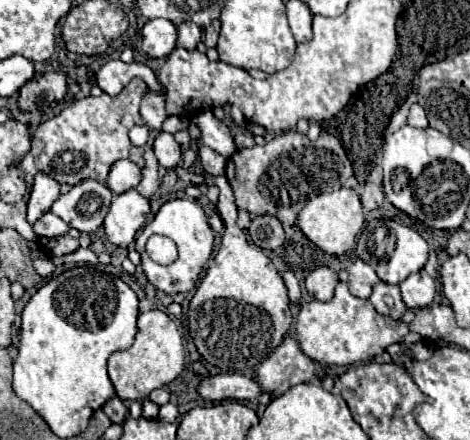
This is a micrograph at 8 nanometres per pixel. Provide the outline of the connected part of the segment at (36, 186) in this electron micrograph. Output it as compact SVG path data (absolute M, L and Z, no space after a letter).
M37 174L27 204L27 222L35 224L45 212L49 212L49 208L57 198L59 198L59 184L47 174Z

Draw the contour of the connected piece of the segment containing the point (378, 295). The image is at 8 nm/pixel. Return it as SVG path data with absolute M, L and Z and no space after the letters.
M377 282L373 286L373 294L371 294L371 304L375 306L375 310L379 314L391 316L395 320L399 320L403 316L403 312L407 310L407 306L401 300L401 292L399 286L393 284L385 284L385 282Z

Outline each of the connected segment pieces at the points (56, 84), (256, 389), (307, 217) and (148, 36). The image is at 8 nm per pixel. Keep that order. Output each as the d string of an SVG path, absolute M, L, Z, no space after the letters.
M63 72L37 74L19 90L17 106L21 112L39 112L53 102L63 100L67 92L67 76Z
M217 374L217 376L205 378L199 384L199 394L211 402L255 400L261 394L261 386L253 378L247 378L241 374Z
M341 188L329 194L319 194L317 198L309 200L307 206L299 212L297 224L301 228L301 232L315 244L319 246L323 252L327 254L335 254L341 256L349 250L355 248L357 236L363 230L365 224L365 216L363 216L363 208L361 208L361 200L355 194L355 190L351 188Z
M165 18L147 20L147 24L141 30L141 36L143 52L153 58L165 58L177 44L177 28Z

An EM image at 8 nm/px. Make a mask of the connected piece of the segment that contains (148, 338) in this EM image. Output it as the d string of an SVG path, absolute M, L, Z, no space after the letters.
M163 310L139 314L137 338L131 348L109 356L109 378L121 400L145 400L155 388L175 380L185 364L185 348L175 322Z

